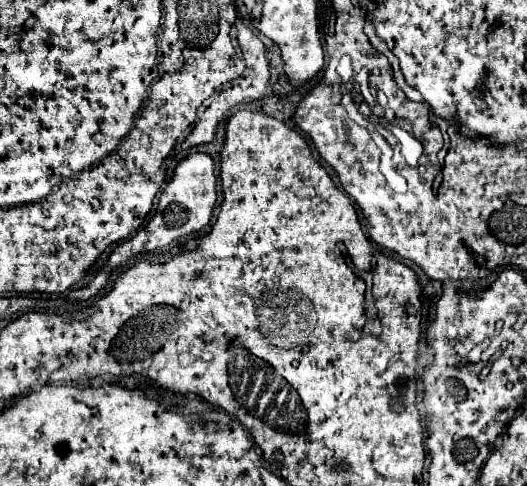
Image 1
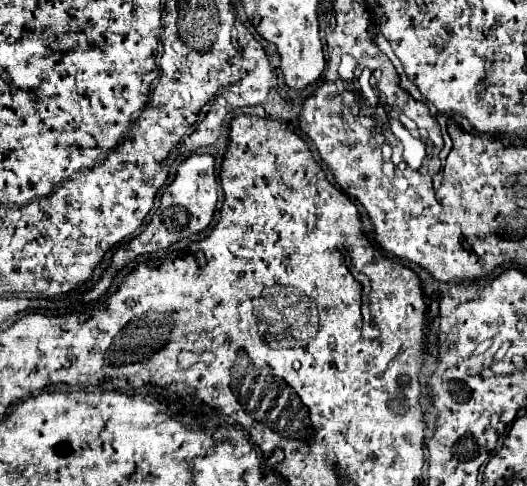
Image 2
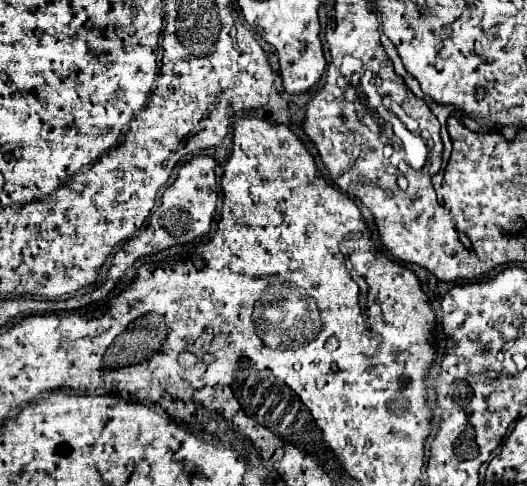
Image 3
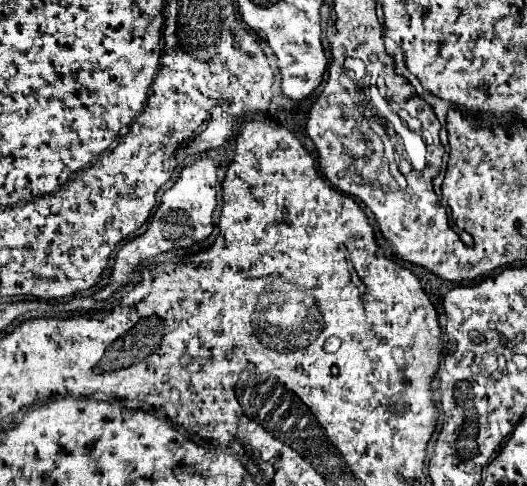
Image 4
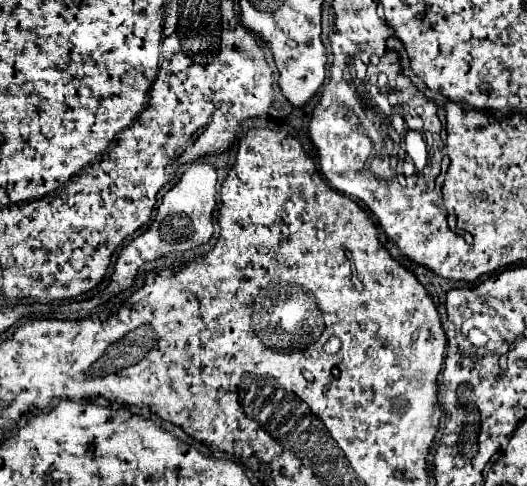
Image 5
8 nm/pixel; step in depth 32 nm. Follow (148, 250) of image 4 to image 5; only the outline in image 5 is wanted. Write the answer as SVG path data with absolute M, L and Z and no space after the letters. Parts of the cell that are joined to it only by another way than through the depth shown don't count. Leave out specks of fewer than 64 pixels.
M194 162L188 166L188 170L184 172L182 180L164 194L162 204L158 206L156 218L150 224L150 228L134 238L128 246L122 248L122 252L118 254L116 260L116 268L112 275L111 284L100 294L102 298L109 299L112 297L119 285L124 282L134 282L136 274L138 274L138 266L144 266L148 262L154 262L166 254L176 254L176 252L188 252L194 250L202 244L206 244L212 234L214 234L214 226L212 226L212 210L216 206L216 170L212 164L208 162Z

